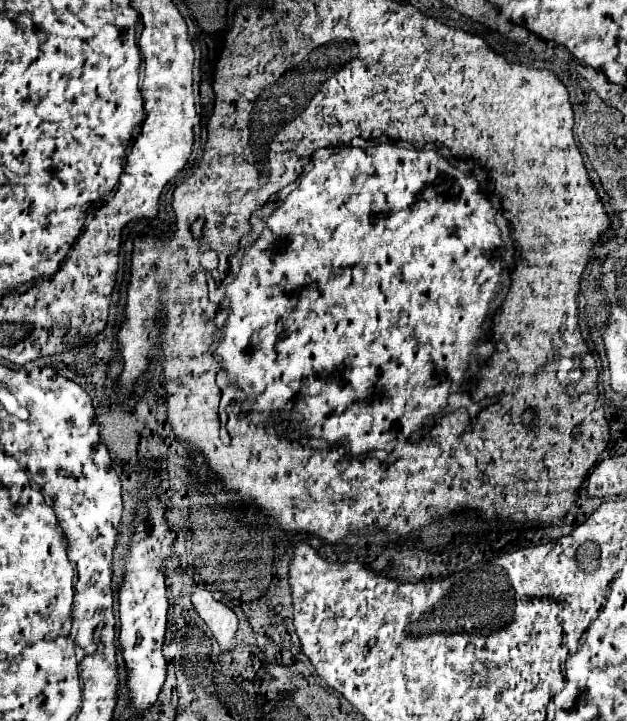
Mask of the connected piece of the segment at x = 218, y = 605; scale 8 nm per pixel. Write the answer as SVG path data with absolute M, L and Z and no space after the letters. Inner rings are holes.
M204 589L192 593L192 605L196 613L206 621L212 635L218 639L222 651L230 651L234 647L234 633L238 625L236 613Z

